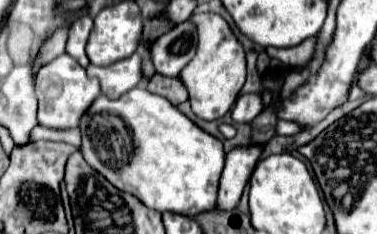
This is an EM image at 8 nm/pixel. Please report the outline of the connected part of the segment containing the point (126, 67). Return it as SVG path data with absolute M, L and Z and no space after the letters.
M141 50L133 56L119 60L111 66L93 66L89 64L87 76L97 78L101 82L101 92L107 98L119 98L141 82Z

